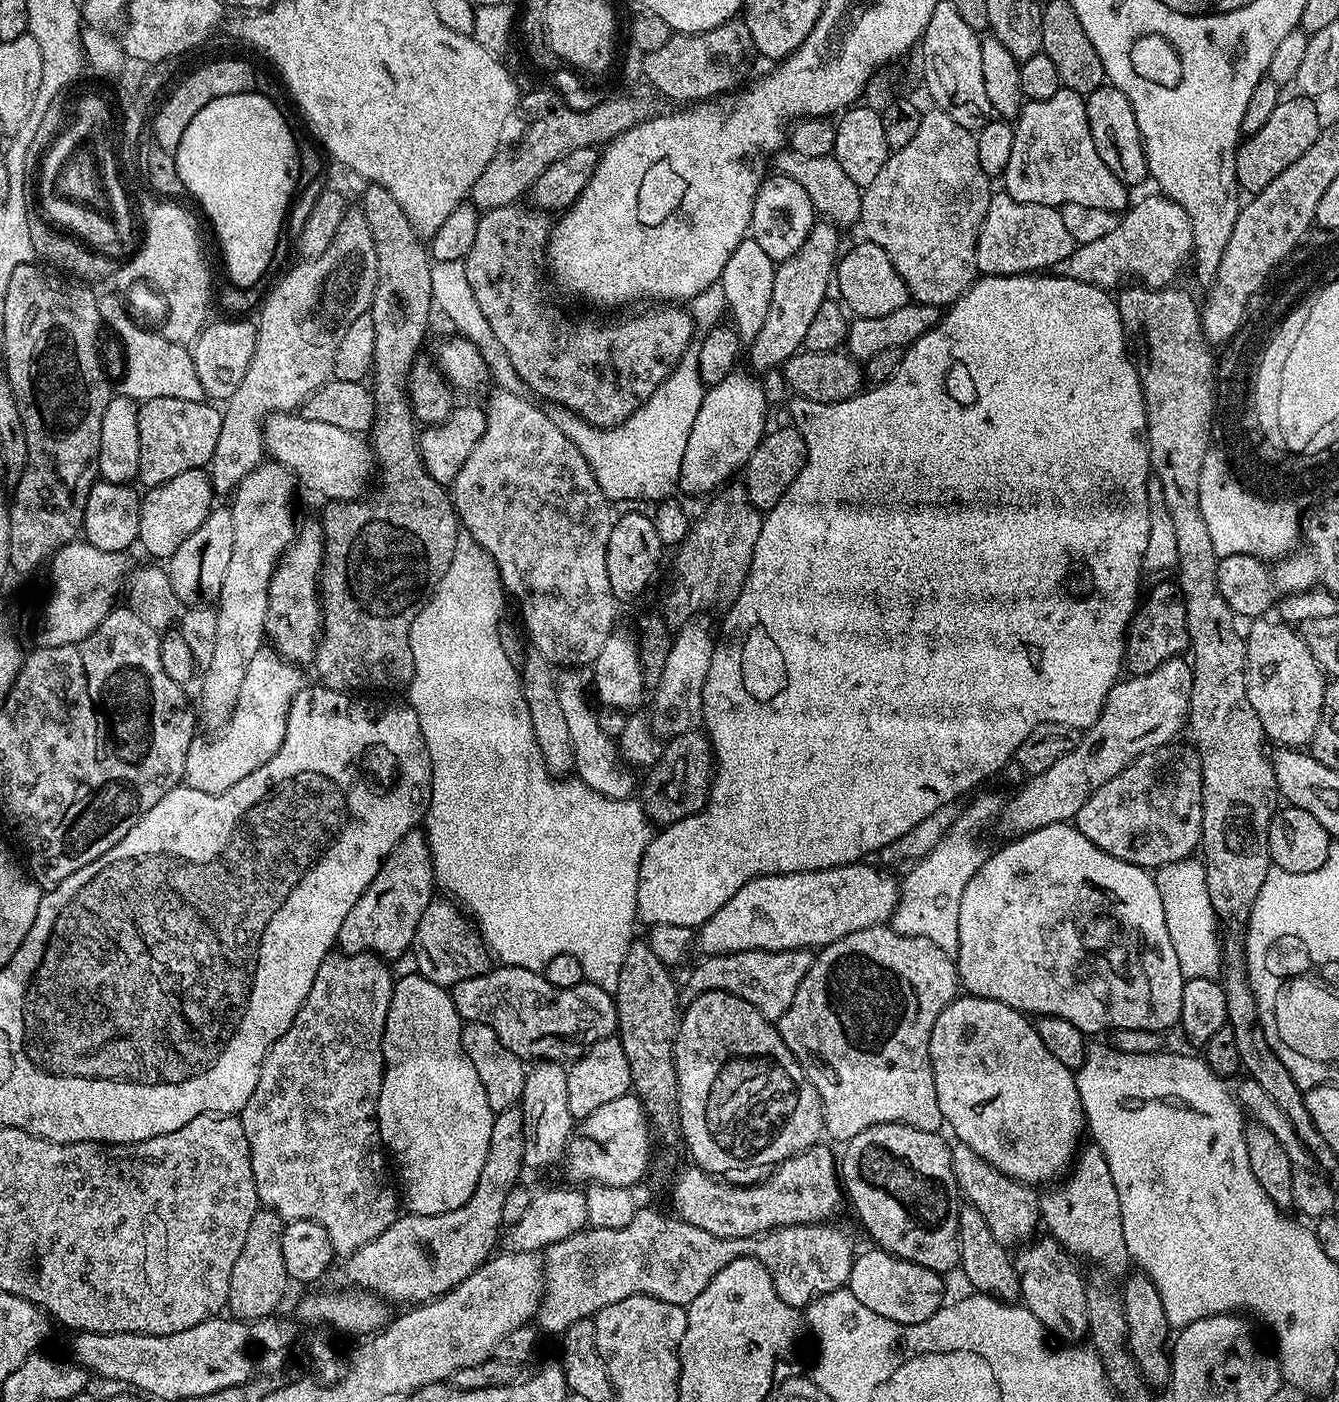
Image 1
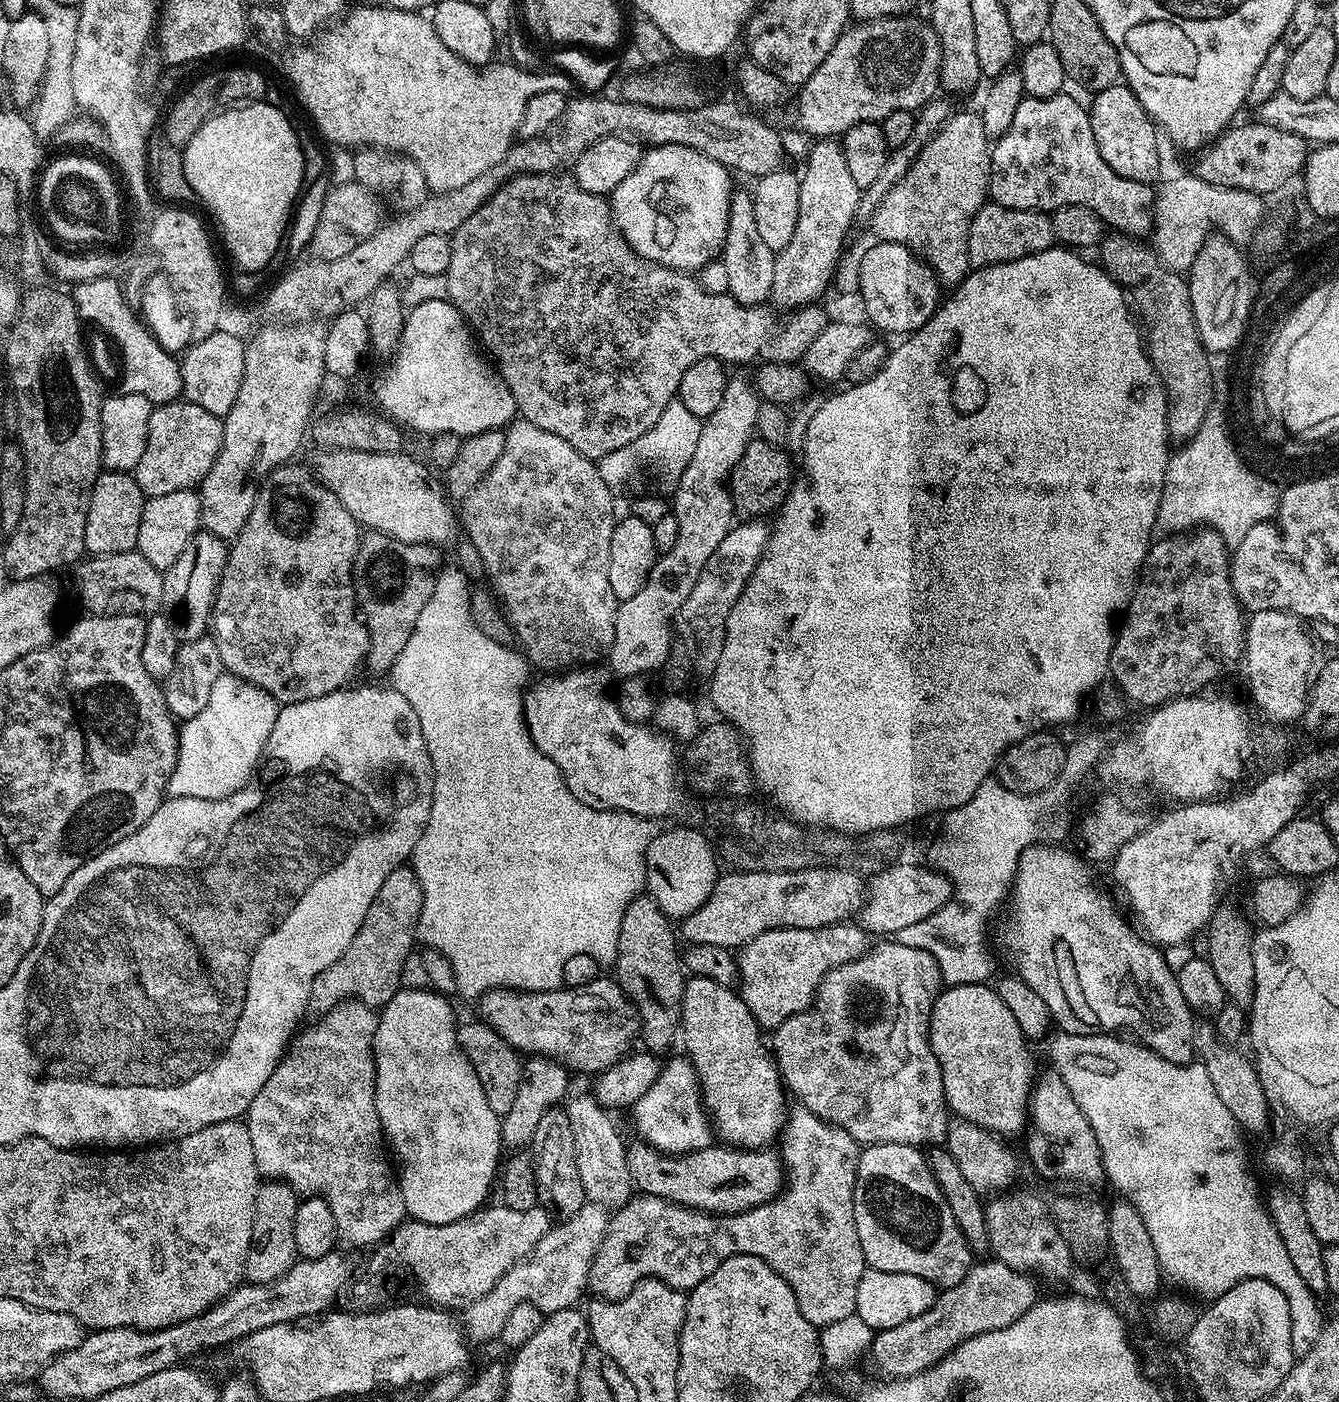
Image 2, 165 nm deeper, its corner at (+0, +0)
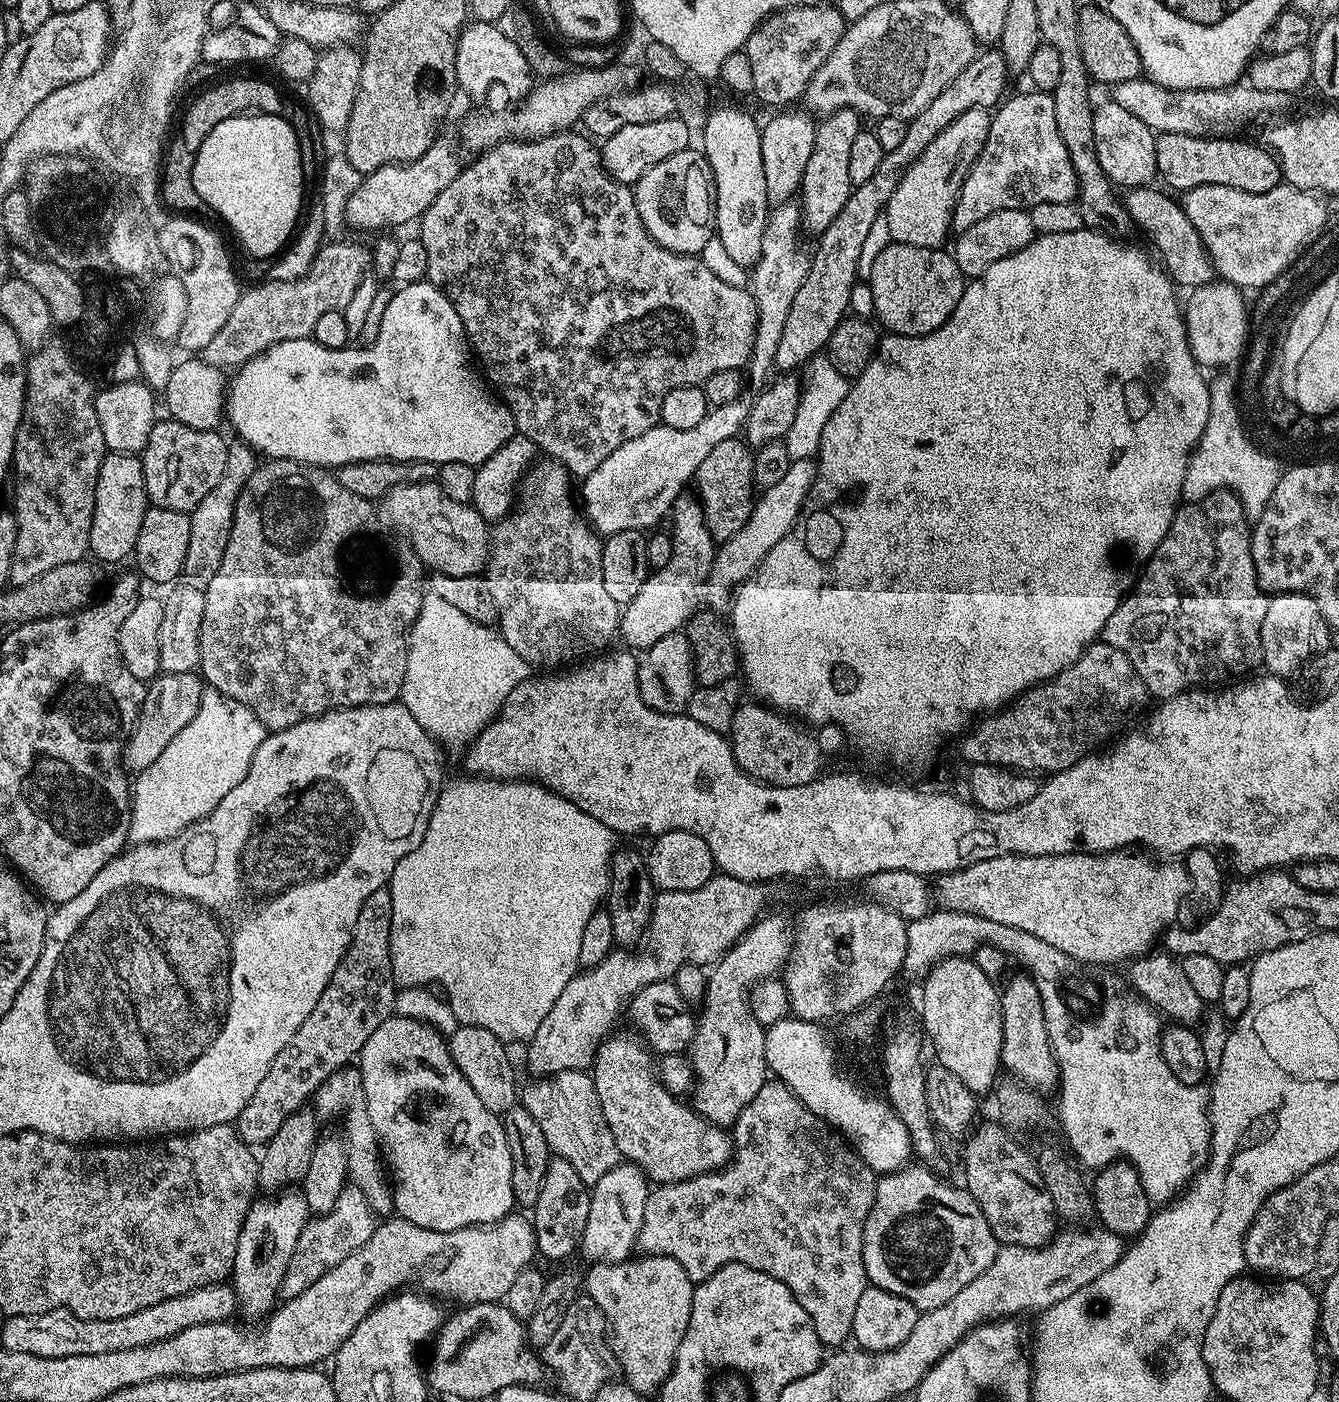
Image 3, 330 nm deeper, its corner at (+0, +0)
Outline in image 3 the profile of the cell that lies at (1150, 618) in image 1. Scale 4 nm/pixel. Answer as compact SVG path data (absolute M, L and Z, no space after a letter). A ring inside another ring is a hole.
M1217 490L1210 493L1206 498L1190 500L1177 507L1162 542L1158 542L1154 554L1139 573L1136 583L1120 601L1118 610L1114 610L1114 614L1110 614L1110 622L1106 622L1102 640L1103 643L1114 646L1114 650L1122 650L1122 654L1126 654L1126 658L1130 658L1130 666L1134 666L1134 670L1138 670L1138 678L1142 678L1142 682L1148 687L1149 693L1155 699L1157 696L1157 701L1163 702L1172 696L1176 696L1179 692L1196 690L1201 686L1224 686L1229 682L1236 682L1232 680L1246 675L1247 672L1254 671L1256 667L1259 669L1264 662L1262 658L1262 622L1266 618L1268 602L1269 597L1260 588L1259 582L1256 581L1249 517L1245 516L1242 502L1234 493L1227 490Z

